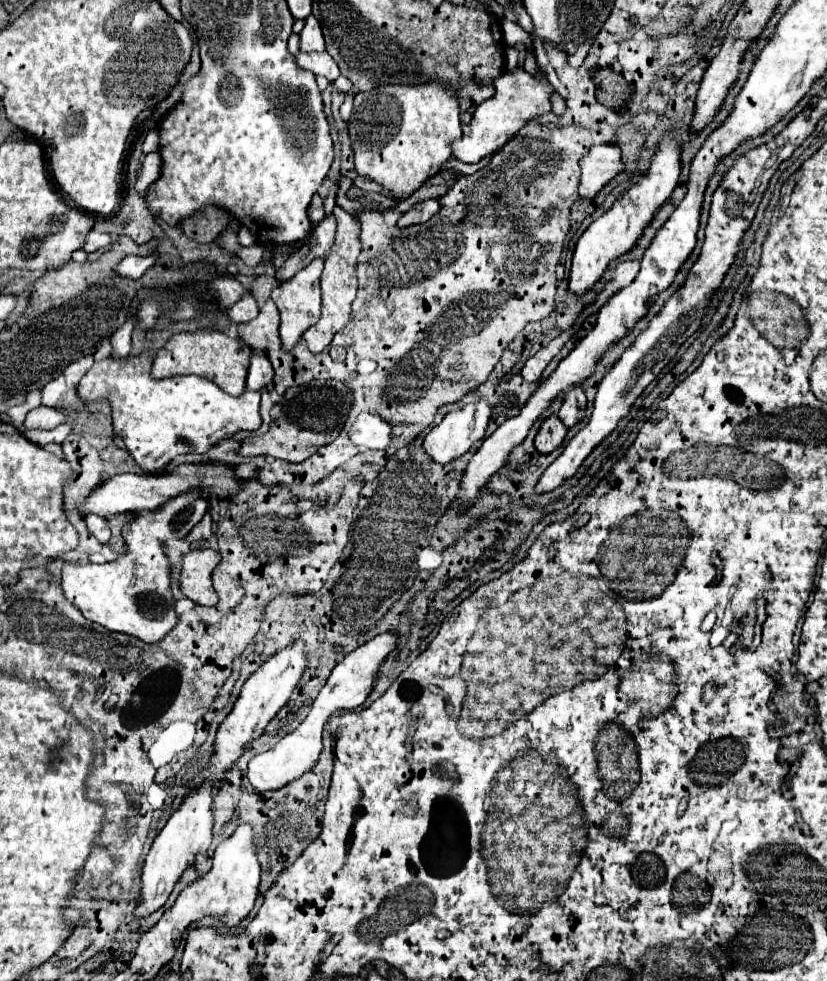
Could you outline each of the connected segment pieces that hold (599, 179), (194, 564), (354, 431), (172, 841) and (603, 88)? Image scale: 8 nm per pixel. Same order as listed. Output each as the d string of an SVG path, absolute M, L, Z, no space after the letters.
M614 144L592 146L580 160L580 170L582 176L578 184L578 194L580 198L594 198L606 182L610 182L618 172L624 170L620 148Z
M200 548L188 554L182 554L182 570L180 570L180 588L186 598L200 606L214 606L218 596L212 588L210 574L220 562L220 554L216 550Z
M358 414L350 426L348 436L362 448L382 450L390 442L390 426L376 414Z
M208 778L204 784L194 788L182 802L182 806L170 816L166 826L160 830L156 836L146 862L142 870L142 898L140 906L136 910L136 916L148 916L156 912L164 902L168 900L176 880L182 876L182 872L194 864L196 854L206 852L210 842L212 842L212 828L214 828L214 818L212 818L212 802L214 802L214 778Z
M600 68L592 74L592 80L596 84L596 98L600 104L620 110L630 98L630 84L622 78L622 74L610 70L610 68Z

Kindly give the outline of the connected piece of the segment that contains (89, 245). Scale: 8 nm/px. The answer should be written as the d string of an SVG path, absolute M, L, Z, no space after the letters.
M90 232L86 242L84 242L84 250L86 252L94 252L94 250L100 250L100 248L106 248L110 244L110 236L108 234L98 234L98 232Z

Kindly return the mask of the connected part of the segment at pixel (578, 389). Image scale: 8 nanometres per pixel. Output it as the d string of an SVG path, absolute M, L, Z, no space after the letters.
M570 386L566 390L566 396L562 400L558 416L570 428L578 420L582 420L584 414L586 414L586 396L584 396L584 390L582 390L582 386Z

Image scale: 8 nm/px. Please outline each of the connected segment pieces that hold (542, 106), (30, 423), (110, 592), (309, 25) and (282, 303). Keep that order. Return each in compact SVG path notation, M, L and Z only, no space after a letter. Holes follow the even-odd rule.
M518 68L514 74L506 72L494 80L496 94L488 98L474 110L470 126L464 128L462 138L452 140L452 152L462 162L480 162L482 158L500 150L528 120L550 112L550 94L554 88L548 84L544 74L540 72L540 80L532 78L528 72Z
M38 406L38 408L28 412L28 416L24 420L24 428L50 430L50 428L56 428L58 424L62 424L62 422L64 422L64 416L58 410L46 408L46 406Z
M188 490L164 502L164 506L136 514L126 526L126 556L106 564L70 564L62 566L62 590L68 602L72 602L84 618L114 630L136 636L144 642L162 640L168 630L172 630L178 622L174 612L174 598L170 592L170 564L164 556L164 542L168 538L184 538L192 526L206 514L208 496L202 496L200 490ZM154 538L154 540L150 540Z
M314 16L306 20L304 30L300 32L300 50L302 52L322 52L324 50L322 28Z
M314 258L306 268L302 268L298 274L294 274L290 280L280 282L272 290L272 300L276 302L276 306L280 310L280 318L282 318L280 338L282 338L284 350L290 350L300 340L304 330L308 330L312 324L316 324L316 320L320 320L320 274L322 274L322 266L324 266L324 260Z

